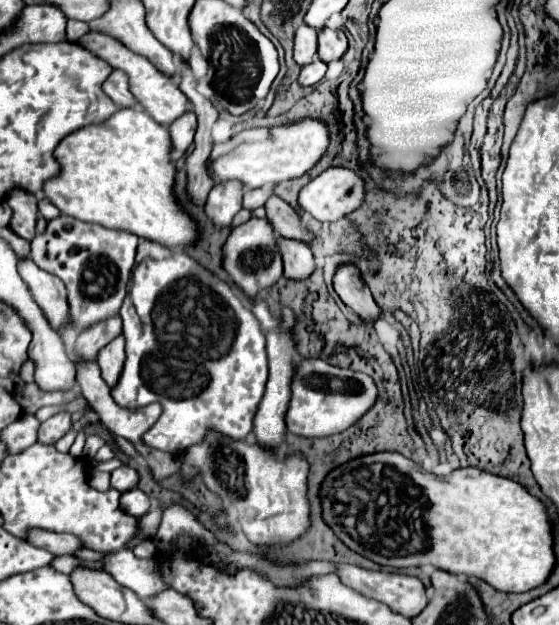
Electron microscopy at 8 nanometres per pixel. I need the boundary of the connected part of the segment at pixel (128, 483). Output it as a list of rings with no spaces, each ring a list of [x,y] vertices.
[[[120,466],[110,472],[110,486],[116,488],[118,492],[132,490],[136,486],[136,482],[138,482],[138,472],[130,466]]]

